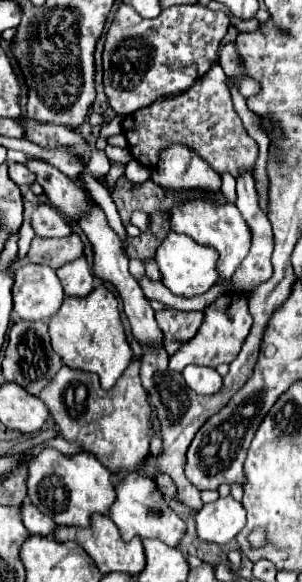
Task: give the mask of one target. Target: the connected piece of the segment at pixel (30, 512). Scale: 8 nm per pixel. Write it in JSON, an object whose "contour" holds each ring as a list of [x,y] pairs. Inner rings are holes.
{"contour":[[[25,500],[21,504],[21,516],[23,516],[23,524],[31,534],[43,534],[43,536],[51,536],[51,532],[55,530],[55,522],[51,522],[49,516],[45,516],[37,506],[33,506],[29,500]]]}

